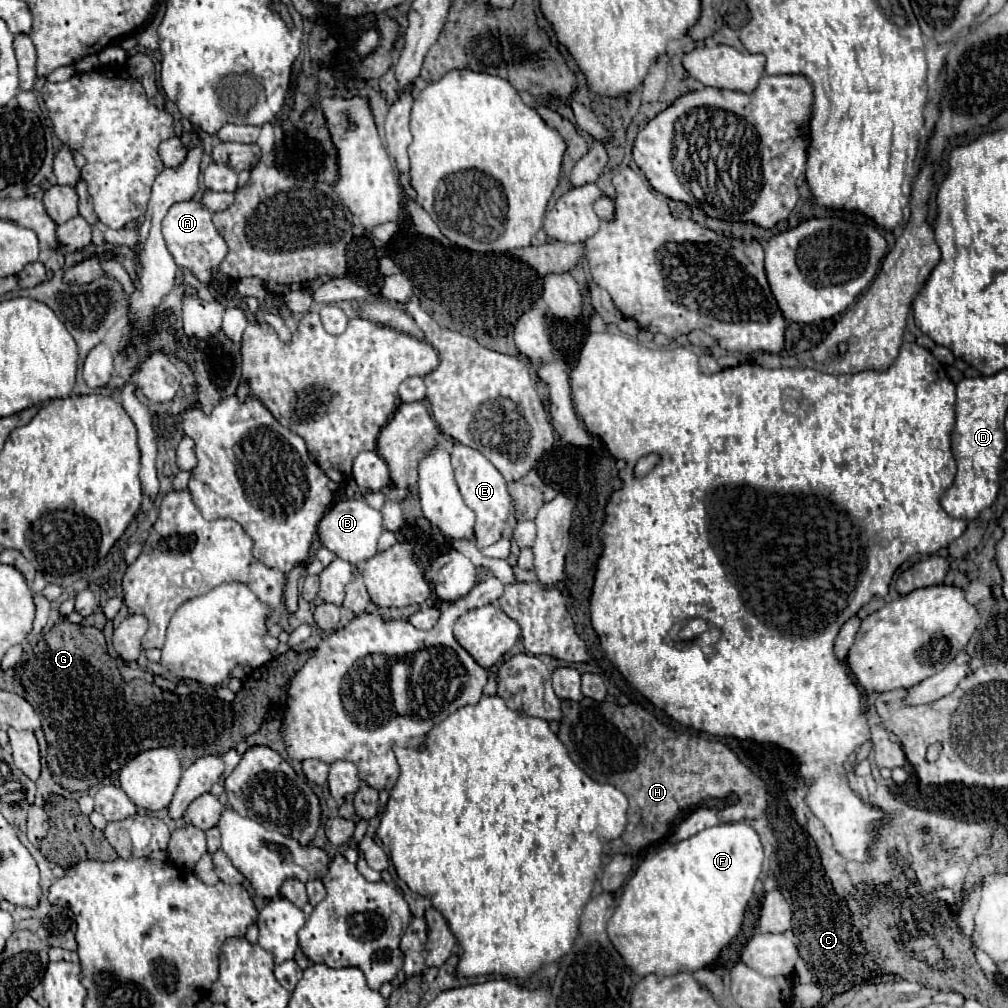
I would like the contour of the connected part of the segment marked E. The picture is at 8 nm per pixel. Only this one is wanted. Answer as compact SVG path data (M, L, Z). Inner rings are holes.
M454 443L450 449L450 457L452 457L452 469L456 475L456 483L458 489L464 497L464 503L476 513L476 539L474 545L478 549L488 547L492 543L496 543L502 535L504 523L510 515L510 495L506 489L506 481L500 475L500 471L476 449L466 447L462 443Z

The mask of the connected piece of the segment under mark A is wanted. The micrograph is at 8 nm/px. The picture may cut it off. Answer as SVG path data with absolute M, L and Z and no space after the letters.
M200 201L174 203L162 221L162 235L174 261L178 265L188 267L204 285L208 285L212 275L218 273L218 265L228 251L228 245L224 243L222 235L212 225L210 211Z

